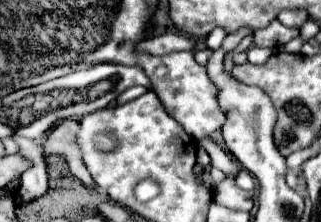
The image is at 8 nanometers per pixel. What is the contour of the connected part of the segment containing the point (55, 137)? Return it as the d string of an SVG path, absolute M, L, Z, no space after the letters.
M66 119L62 121L46 139L46 143L42 145L44 147L44 153L46 155L62 155L68 165L70 165L70 171L90 189L98 189L94 185L94 179L90 177L86 165L82 163L82 151L78 147L78 141L76 141L76 135L80 131L80 123L76 119Z

